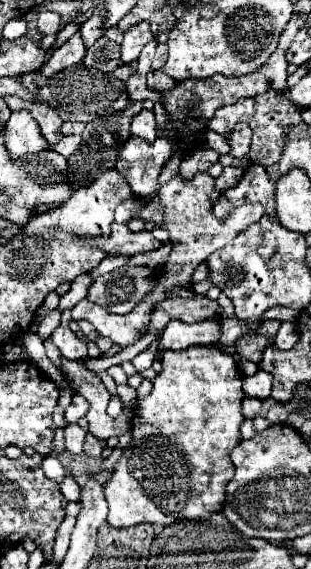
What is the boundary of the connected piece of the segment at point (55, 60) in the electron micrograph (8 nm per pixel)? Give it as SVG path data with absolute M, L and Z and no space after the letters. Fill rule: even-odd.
M74 33L64 45L60 45L56 51L52 51L48 63L40 67L40 73L44 77L50 77L74 63L80 63L84 59L84 55L86 55L86 43L80 33Z

